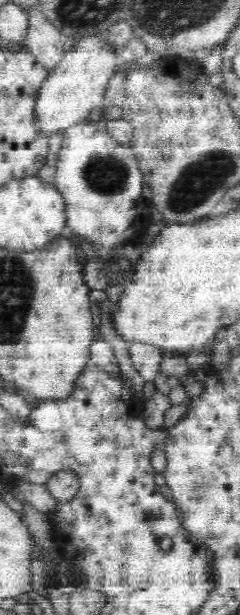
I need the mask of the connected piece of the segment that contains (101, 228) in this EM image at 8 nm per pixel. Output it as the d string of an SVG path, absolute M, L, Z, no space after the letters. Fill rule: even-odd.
M90 121L76 122L66 129L65 137L61 149L57 152L57 165L54 183L58 190L63 194L67 208L67 226L66 234L71 240L84 240L92 246L96 253L95 257L98 263L102 265L100 273L106 281L106 288L109 286L118 286L125 288L133 284L133 276L136 272L136 265L130 265L130 260L118 260L118 252L124 248L126 242L132 238L116 235L119 230L128 230L133 220L136 218L138 210L138 200L142 199L142 173L140 172L136 157L130 148L130 145L117 143L106 129L99 127Z

